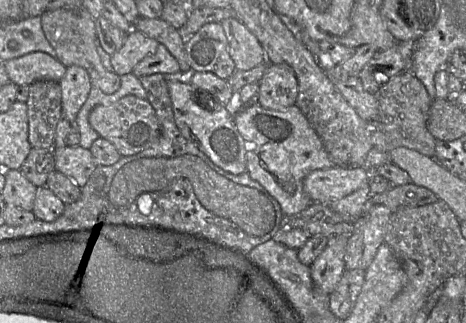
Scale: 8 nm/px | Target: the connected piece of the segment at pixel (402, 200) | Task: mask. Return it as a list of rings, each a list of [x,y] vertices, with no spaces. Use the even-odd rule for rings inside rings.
[[[408,183],[391,186],[380,194],[372,194],[365,204],[363,213],[367,213],[379,205],[387,206],[394,213],[403,208],[424,206],[437,201],[439,198],[431,190]]]

